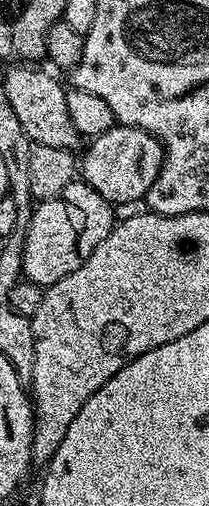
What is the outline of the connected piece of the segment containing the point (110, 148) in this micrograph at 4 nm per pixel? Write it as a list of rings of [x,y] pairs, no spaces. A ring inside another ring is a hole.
[[[111,126],[109,132],[90,139],[87,151],[81,154],[81,178],[106,202],[135,202],[146,199],[149,188],[163,167],[163,146],[149,132],[136,126]]]

